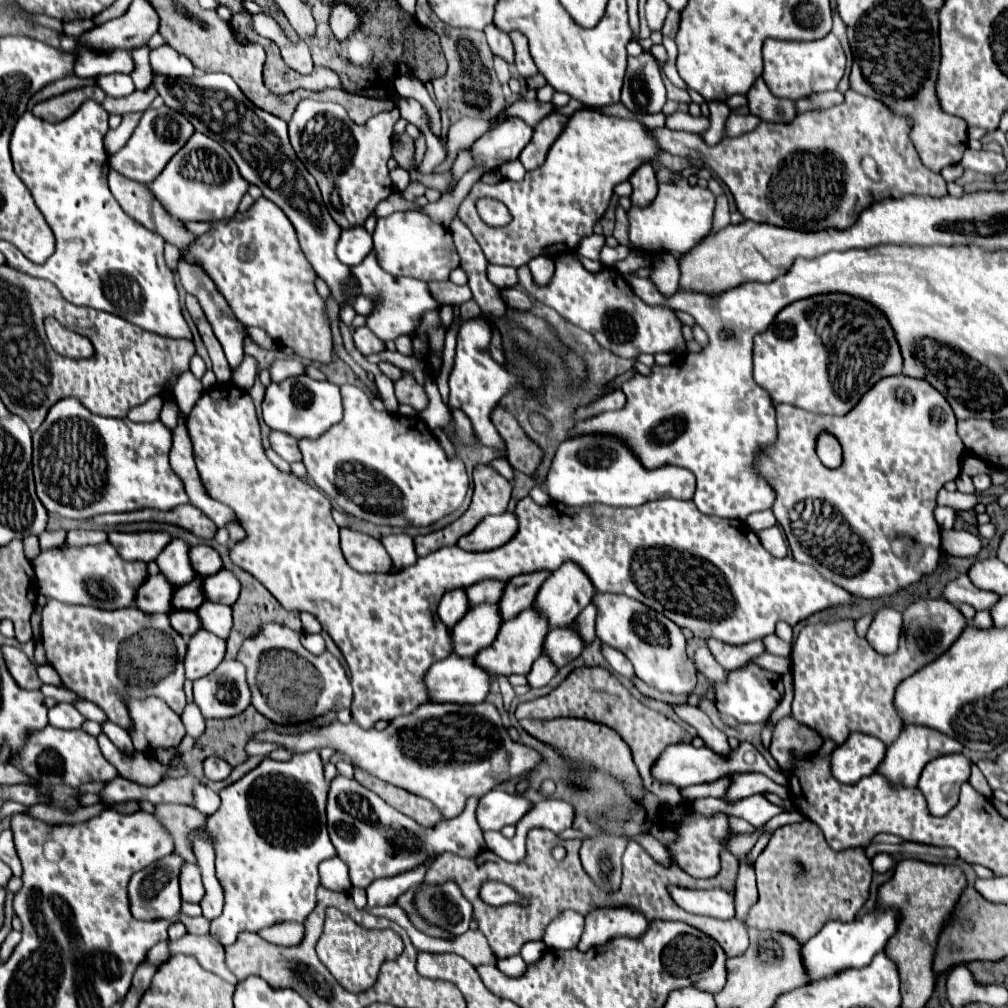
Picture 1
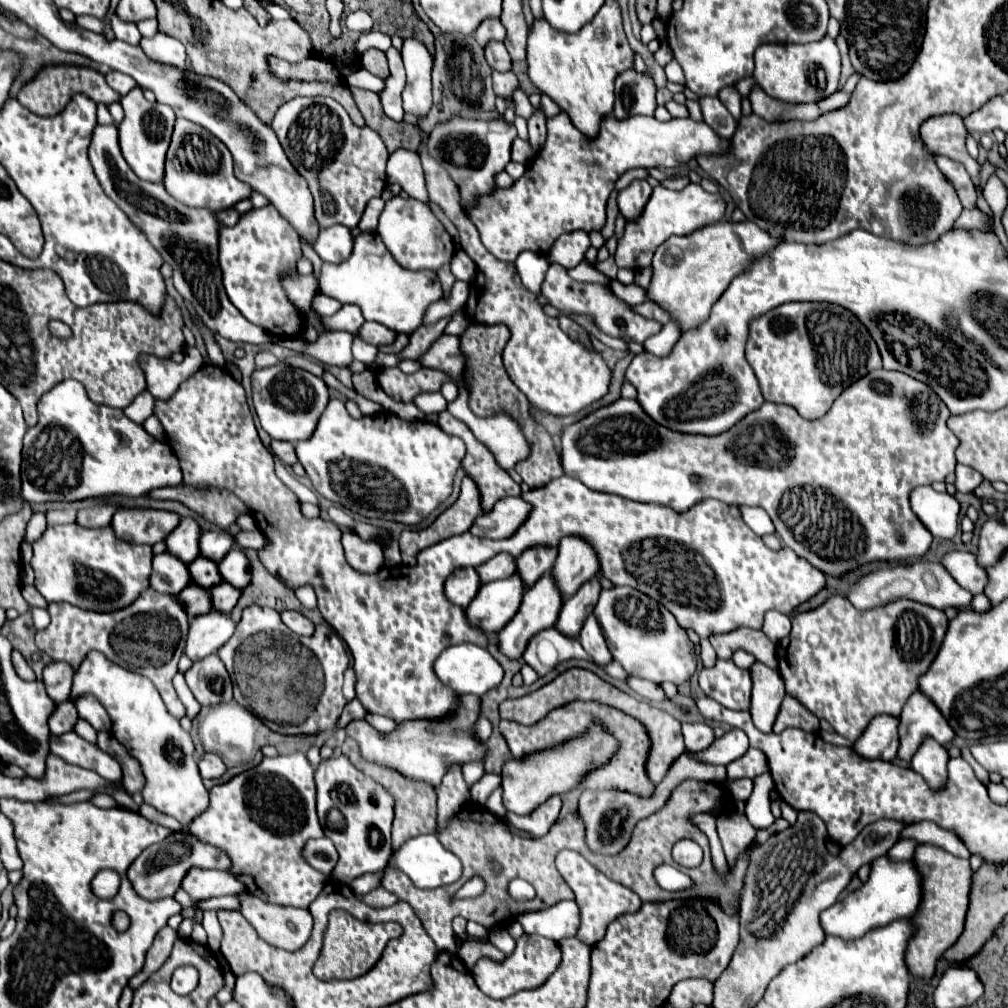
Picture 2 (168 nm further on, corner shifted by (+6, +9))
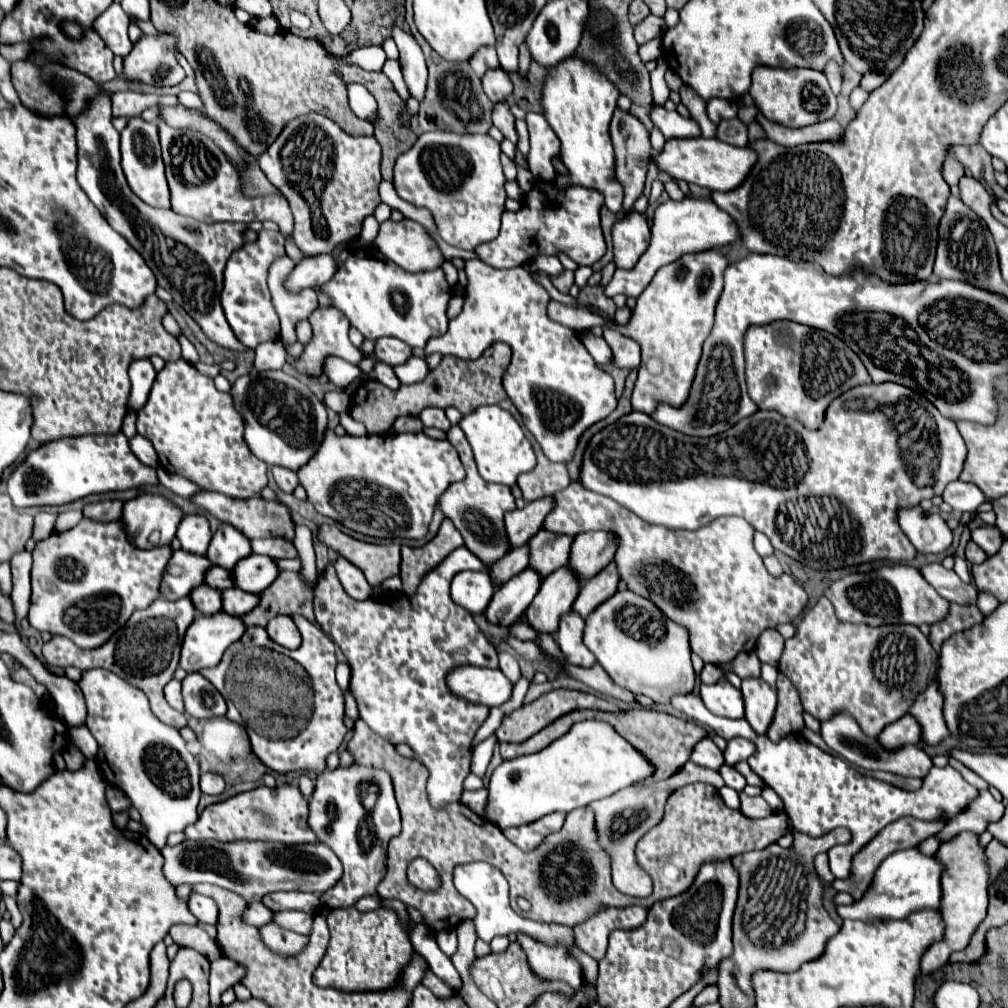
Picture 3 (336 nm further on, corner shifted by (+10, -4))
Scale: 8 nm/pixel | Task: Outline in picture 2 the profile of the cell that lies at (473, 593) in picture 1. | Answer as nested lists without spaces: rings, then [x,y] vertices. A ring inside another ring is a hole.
[[[496,554],[488,562],[476,566],[476,572],[480,576],[480,584],[488,584],[492,580],[502,580],[502,578],[508,578],[510,574],[514,574],[516,564],[510,554]]]

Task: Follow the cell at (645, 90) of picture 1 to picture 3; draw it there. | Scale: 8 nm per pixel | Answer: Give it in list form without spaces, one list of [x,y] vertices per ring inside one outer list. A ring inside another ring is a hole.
[[[616,109],[614,117],[612,117],[612,125],[610,125],[610,137],[612,137],[612,143],[614,143],[614,151],[616,151],[616,179],[624,187],[624,205],[622,205],[620,213],[630,213],[634,201],[644,191],[646,165],[648,165],[648,159],[650,159],[650,153],[652,153],[650,135],[646,133],[644,125],[636,117]]]

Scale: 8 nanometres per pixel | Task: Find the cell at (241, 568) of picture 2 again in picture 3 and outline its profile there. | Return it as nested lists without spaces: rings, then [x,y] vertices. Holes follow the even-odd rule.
[[[250,555],[234,567],[234,585],[246,593],[262,593],[262,589],[270,587],[278,577],[278,565],[272,557],[266,555]]]

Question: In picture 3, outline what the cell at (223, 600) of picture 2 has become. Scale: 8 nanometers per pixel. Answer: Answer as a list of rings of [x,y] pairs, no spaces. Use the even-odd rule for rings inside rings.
[[[232,587],[232,589],[226,589],[222,591],[222,609],[230,615],[238,615],[242,617],[244,613],[250,613],[256,605],[258,605],[258,597],[260,595],[254,595],[254,593],[246,593],[238,587]]]

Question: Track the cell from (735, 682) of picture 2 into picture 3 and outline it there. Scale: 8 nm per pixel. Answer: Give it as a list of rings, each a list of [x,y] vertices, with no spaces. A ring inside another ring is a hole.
[[[720,679],[714,685],[700,685],[700,697],[714,715],[728,717],[728,719],[744,717],[742,693],[740,689],[732,687],[726,679]]]

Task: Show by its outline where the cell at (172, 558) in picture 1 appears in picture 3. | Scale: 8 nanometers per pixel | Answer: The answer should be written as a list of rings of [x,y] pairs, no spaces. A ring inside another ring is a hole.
[[[186,515],[178,525],[178,539],[182,543],[182,549],[188,549],[190,553],[206,553],[212,533],[210,523],[204,515]]]

